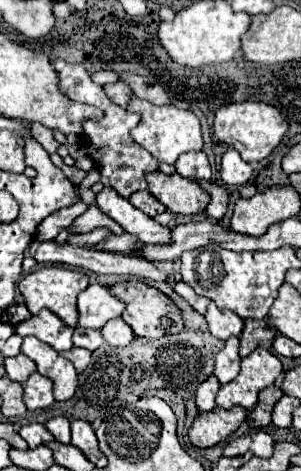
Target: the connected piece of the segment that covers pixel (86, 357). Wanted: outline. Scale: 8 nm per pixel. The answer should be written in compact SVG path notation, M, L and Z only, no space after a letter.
M72 347L70 351L64 351L62 357L66 357L68 361L72 361L72 365L76 367L76 371L86 369L86 365L90 363L90 351L88 349L80 349L80 347Z

